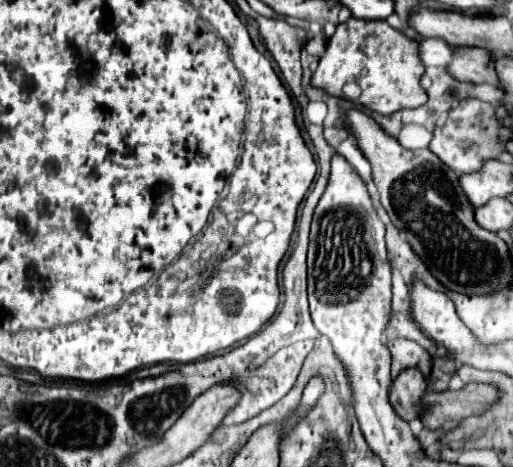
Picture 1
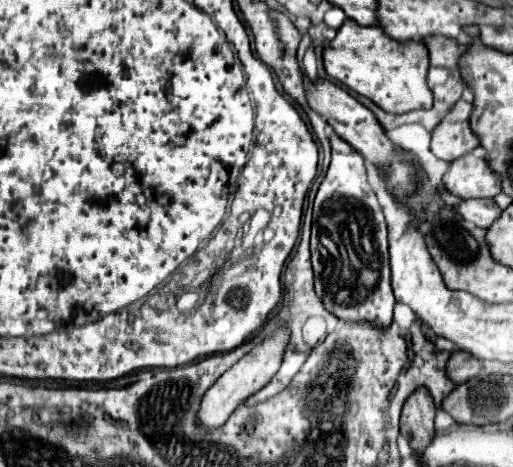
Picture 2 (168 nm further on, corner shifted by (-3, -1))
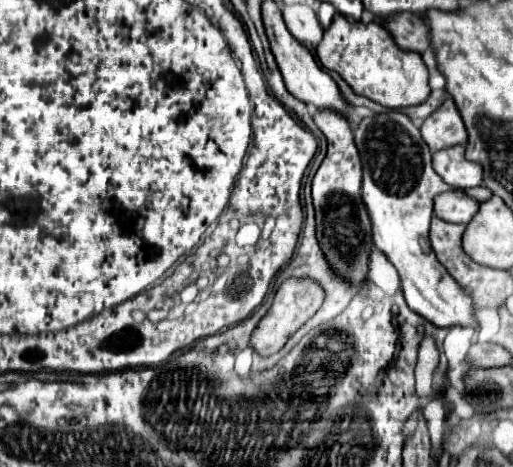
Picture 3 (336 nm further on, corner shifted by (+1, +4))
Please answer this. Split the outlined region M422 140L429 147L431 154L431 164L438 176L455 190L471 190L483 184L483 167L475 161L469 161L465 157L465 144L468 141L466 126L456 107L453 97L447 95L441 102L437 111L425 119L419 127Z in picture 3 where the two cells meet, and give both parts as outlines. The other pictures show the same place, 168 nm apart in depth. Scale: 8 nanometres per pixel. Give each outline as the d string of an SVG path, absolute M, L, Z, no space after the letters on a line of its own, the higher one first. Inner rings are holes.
M449 95L443 99L438 110L425 119L419 130L431 153L465 145L468 141L466 126L454 98Z
M456 145L431 154L438 176L455 190L471 190L483 184L483 167L465 157L465 145Z

